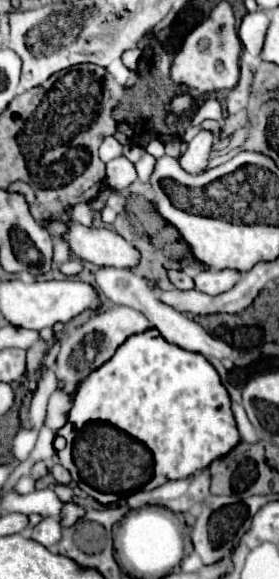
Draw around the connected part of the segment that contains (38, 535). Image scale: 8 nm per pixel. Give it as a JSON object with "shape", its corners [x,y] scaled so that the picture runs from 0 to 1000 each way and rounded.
{"shape":[[[161,895],[154,902],[140,902],[118,915],[111,915],[111,929],[140,940],[154,940],[161,946],[183,946],[190,940],[204,940],[219,933],[219,902],[211,895]]]}

